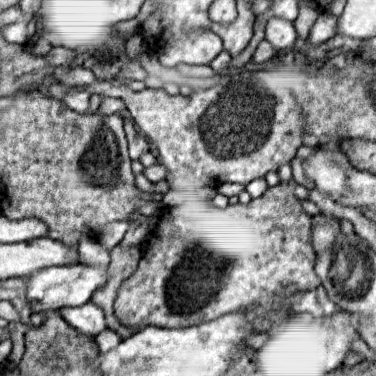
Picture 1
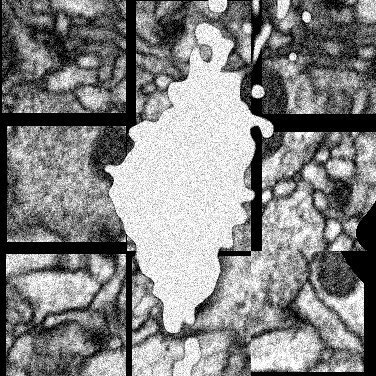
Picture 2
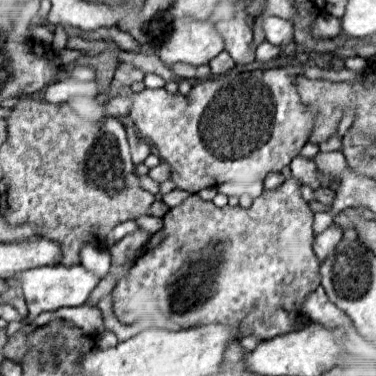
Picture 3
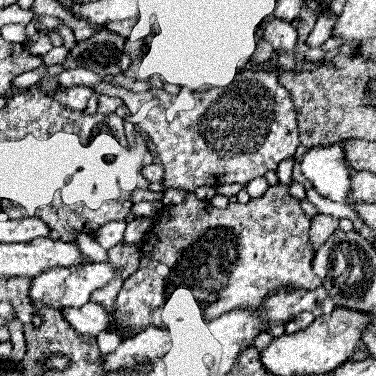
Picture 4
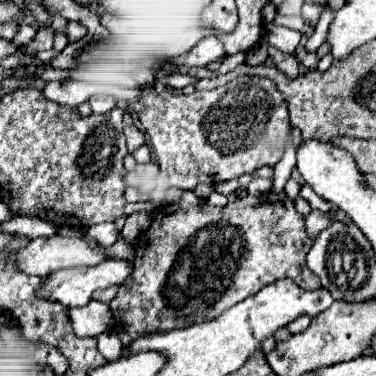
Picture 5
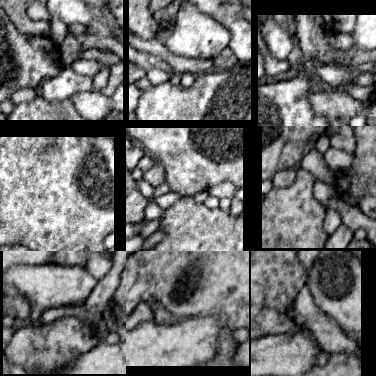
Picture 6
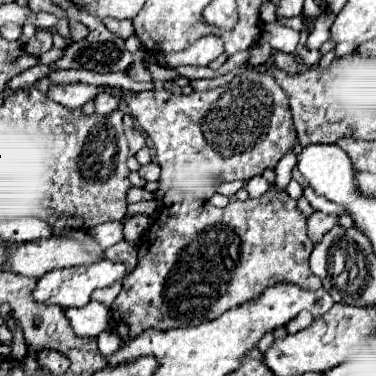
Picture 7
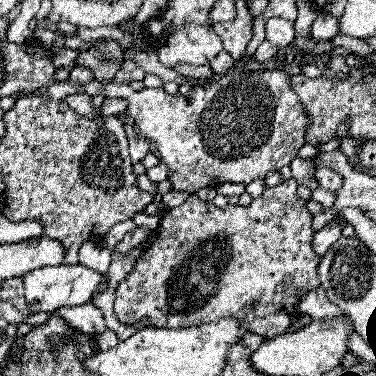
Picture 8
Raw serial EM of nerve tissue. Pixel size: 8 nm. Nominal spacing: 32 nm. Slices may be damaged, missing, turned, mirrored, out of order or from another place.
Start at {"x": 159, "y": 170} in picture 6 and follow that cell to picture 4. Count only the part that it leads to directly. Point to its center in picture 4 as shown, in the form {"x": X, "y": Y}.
{"x": 154, "y": 173}

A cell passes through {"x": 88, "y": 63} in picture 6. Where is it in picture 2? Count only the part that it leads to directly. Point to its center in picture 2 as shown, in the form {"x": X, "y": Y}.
{"x": 93, "y": 61}

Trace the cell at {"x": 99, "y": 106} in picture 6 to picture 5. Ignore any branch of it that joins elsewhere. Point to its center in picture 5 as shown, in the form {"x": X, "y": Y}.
{"x": 73, "y": 93}

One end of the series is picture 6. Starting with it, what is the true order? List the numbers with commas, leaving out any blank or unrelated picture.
6, 2, 3, 8, 1, 4, 7, 5

